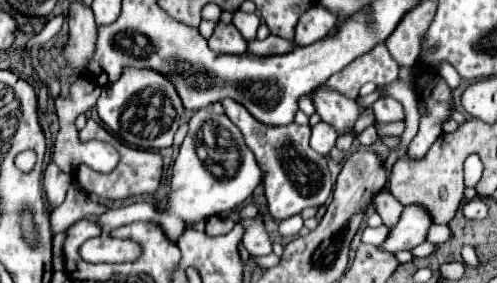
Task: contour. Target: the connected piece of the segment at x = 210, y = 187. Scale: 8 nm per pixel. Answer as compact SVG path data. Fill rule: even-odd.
M210 109L196 111L188 125L188 135L170 171L170 195L164 203L134 203L106 211L104 215L88 215L86 219L100 225L104 233L130 225L132 221L154 223L172 243L178 243L188 227L224 211L232 211L244 203L258 187L262 171L254 153L244 145L240 129L226 115L216 115Z

